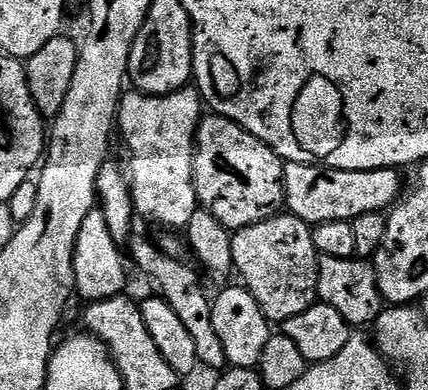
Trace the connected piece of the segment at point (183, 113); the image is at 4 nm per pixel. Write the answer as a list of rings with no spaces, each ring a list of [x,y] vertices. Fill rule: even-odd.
[[[189,85],[169,95],[144,95],[135,89],[125,90],[120,97],[118,108],[118,135],[124,138],[128,150],[126,174],[132,189],[132,206],[142,220],[153,219],[164,227],[186,229],[190,217],[198,210],[196,190],[194,189],[194,157],[196,156],[196,131],[202,118],[202,100],[199,90]]]

